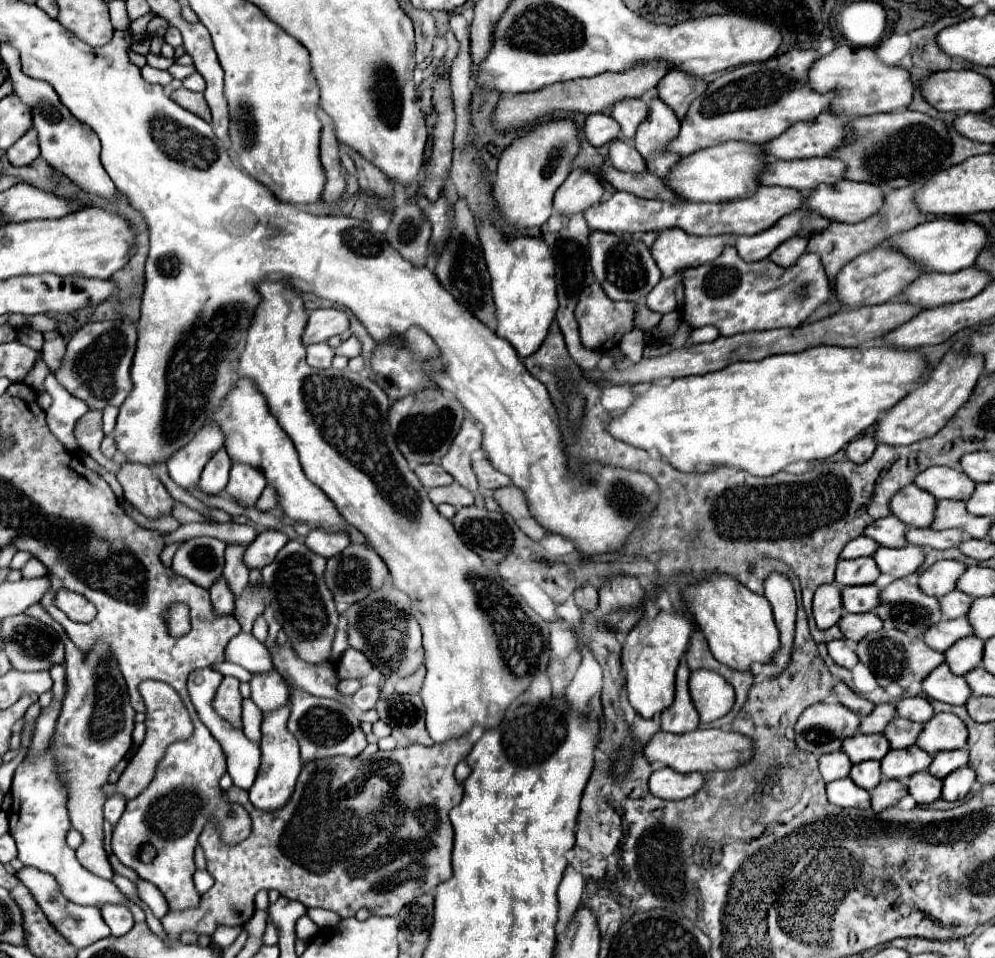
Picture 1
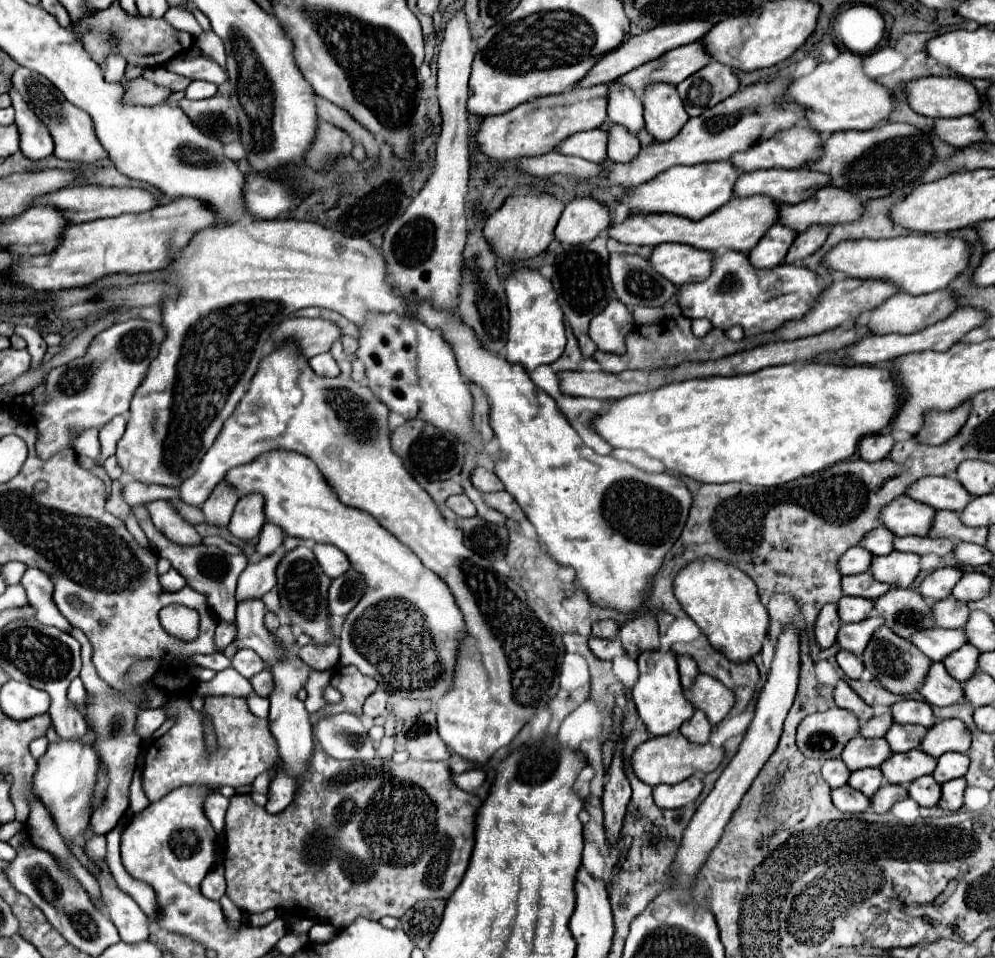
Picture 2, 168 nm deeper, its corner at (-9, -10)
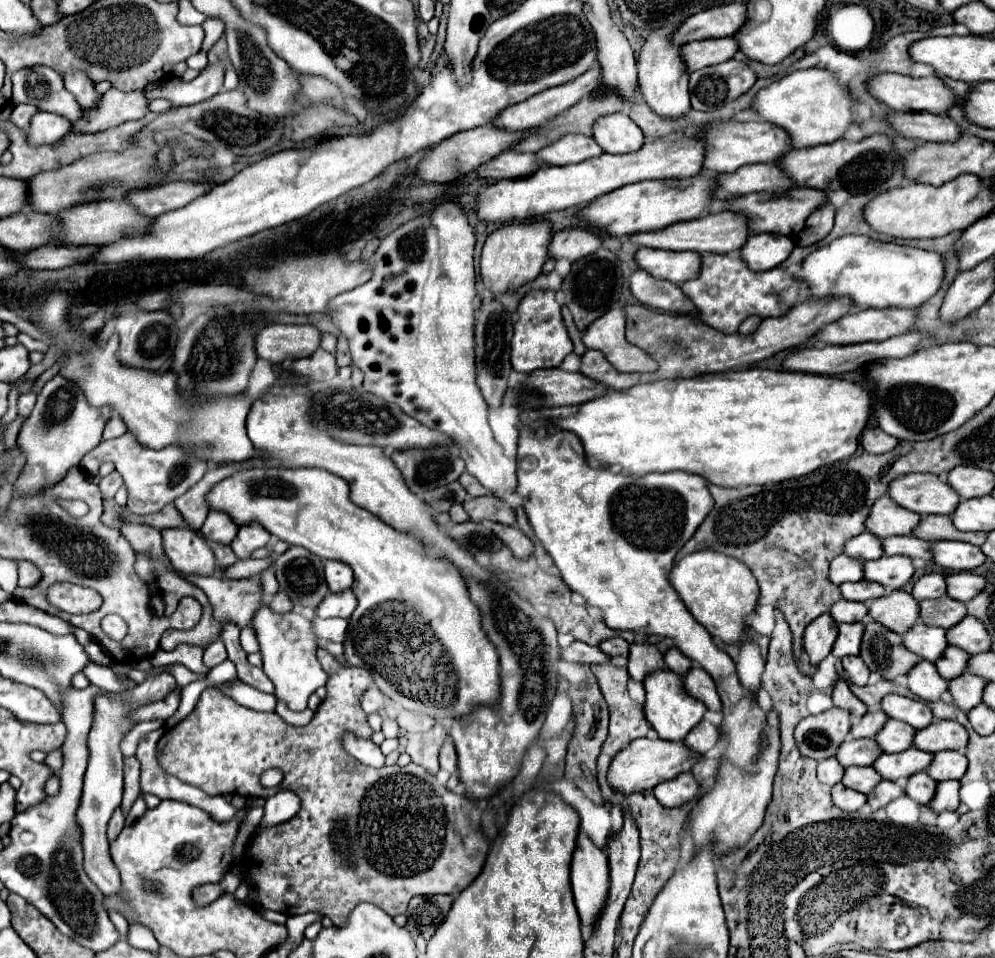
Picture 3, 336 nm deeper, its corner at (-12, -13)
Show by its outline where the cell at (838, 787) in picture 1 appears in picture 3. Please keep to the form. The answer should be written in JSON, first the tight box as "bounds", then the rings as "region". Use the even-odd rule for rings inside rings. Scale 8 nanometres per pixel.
{"bounds":[831,784,867,812],"region":[[[835,784],[831,788],[831,796],[833,796],[833,804],[845,812],[857,812],[867,802],[865,794],[845,788],[843,784]]]}

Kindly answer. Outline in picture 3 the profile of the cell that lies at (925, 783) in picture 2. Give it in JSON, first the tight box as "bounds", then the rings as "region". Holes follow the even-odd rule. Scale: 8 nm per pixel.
{"bounds":[905,772,937,804],"region":[[[917,772],[915,776],[909,776],[909,782],[905,786],[905,794],[913,800],[917,800],[919,804],[929,804],[931,798],[935,796],[935,786],[937,782],[933,782],[925,772]]]}

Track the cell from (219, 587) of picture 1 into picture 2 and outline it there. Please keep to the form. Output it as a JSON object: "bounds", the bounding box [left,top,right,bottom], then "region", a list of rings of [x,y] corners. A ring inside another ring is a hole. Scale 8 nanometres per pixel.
{"bounds":[214,621,236,651],"region":[[[220,621],[218,627],[216,627],[216,637],[214,639],[216,639],[218,649],[224,651],[236,639],[236,623],[234,621],[230,621],[230,623]]]}

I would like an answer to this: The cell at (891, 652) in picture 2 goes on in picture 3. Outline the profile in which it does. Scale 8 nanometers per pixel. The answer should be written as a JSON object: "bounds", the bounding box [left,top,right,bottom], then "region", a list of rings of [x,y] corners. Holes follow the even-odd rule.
{"bounds":[859,622,919,680],"region":[[[869,622],[865,626],[859,656],[871,672],[879,672],[885,680],[905,676],[905,672],[909,672],[913,664],[919,662],[913,652],[907,652],[907,648],[903,648],[899,634],[887,630],[879,622]]]}

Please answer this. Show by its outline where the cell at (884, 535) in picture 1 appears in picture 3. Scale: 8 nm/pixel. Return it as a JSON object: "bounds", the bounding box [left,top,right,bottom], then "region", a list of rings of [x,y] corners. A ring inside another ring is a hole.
{"bounds":[843,532,883,562],"region":[[[863,532],[859,536],[853,536],[851,540],[845,542],[843,546],[843,554],[859,560],[859,562],[867,562],[867,560],[877,560],[883,556],[881,550],[881,542],[879,538],[871,536],[869,532]]]}

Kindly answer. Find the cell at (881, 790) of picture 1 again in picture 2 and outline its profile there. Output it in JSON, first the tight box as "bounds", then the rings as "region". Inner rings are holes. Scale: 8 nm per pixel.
{"bounds":[870,785,908,813],"region":[[[884,785],[878,789],[878,793],[870,799],[874,813],[886,813],[890,807],[902,799],[908,797],[908,789],[904,785]]]}

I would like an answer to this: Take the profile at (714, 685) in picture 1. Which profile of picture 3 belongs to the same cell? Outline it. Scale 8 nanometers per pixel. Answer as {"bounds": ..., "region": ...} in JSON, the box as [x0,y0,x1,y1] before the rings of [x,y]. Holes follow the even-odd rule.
{"bounds":[683,666,721,710],"region":[[[693,666],[685,676],[683,676],[683,684],[685,684],[685,690],[701,700],[709,710],[721,710],[721,700],[719,700],[719,694],[717,694],[717,688],[715,688],[715,682],[711,680],[711,676],[699,668],[699,666]]]}

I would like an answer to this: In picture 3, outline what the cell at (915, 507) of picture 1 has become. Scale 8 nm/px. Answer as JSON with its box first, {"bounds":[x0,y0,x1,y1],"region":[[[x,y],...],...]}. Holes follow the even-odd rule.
{"bounds":[865,496,921,538],"region":[[[881,496],[871,508],[865,520],[865,528],[877,538],[887,538],[895,534],[901,536],[911,534],[911,528],[915,528],[919,520],[921,516],[915,516],[915,512],[907,512],[905,508],[899,508],[889,496]]]}

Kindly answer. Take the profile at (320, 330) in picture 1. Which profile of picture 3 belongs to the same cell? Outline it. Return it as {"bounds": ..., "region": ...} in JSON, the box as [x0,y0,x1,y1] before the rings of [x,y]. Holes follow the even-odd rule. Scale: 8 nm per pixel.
{"bounds":[255,324,321,364],"region":[[[269,324],[255,334],[255,352],[271,364],[311,356],[319,348],[321,332],[313,326]]]}

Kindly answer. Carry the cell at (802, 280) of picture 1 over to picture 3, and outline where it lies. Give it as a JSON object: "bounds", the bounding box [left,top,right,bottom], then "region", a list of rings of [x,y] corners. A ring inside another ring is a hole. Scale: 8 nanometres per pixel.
{"bounds":[681,254,801,332],"region":[[[703,254],[701,272],[697,278],[681,284],[681,290],[695,302],[705,324],[721,332],[737,332],[739,324],[757,314],[761,318],[783,316],[799,298],[801,284],[785,270],[773,268],[767,272],[753,272],[743,264],[739,254]]]}

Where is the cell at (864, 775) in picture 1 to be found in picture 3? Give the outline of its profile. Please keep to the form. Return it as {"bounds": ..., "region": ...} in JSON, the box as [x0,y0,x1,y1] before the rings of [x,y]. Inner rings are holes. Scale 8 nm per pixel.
{"bounds":[841,766,881,794],"region":[[[849,766],[845,770],[845,776],[841,782],[851,790],[869,794],[871,788],[875,788],[875,784],[879,784],[879,780],[881,780],[881,776],[871,766]]]}

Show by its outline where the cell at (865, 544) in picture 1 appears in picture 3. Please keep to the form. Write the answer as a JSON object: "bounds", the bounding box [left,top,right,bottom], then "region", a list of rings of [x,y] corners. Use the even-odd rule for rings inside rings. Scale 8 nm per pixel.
{"bounds":[829,554,863,586],"region":[[[843,554],[831,560],[829,580],[833,584],[839,586],[843,582],[859,582],[861,578],[863,578],[863,564],[859,560],[851,560],[849,556],[843,556]]]}

